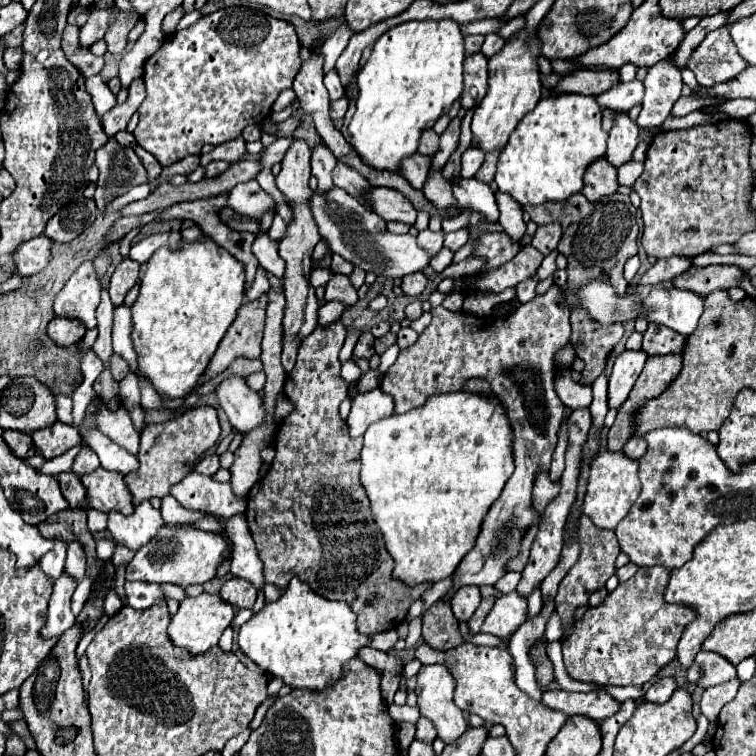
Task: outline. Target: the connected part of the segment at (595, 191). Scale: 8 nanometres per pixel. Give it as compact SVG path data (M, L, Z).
M597 158L591 162L583 174L583 190L587 200L597 200L605 194L617 192L617 168L607 162L607 158Z

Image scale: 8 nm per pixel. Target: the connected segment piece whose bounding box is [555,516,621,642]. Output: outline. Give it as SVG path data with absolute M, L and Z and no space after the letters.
M587 516L579 518L579 548L581 548L579 560L569 568L565 580L561 580L557 596L555 596L557 614L559 614L561 626L563 626L561 642L565 642L569 638L569 634L573 632L573 628L575 628L575 622L577 622L575 612L577 612L577 608L589 606L589 596L595 590L603 588L605 582L615 574L615 560L617 560L617 556L621 552L615 532L613 530L599 530Z

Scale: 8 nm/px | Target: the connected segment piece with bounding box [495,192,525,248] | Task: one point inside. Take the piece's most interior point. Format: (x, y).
(511, 220)

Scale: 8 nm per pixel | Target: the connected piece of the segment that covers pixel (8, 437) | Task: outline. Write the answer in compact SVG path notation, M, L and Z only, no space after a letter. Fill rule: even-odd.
M5 430L5 432L3 432L3 438L5 438L7 446L13 450L13 454L15 454L17 458L31 458L31 456L37 454L31 434L17 432L17 430Z

